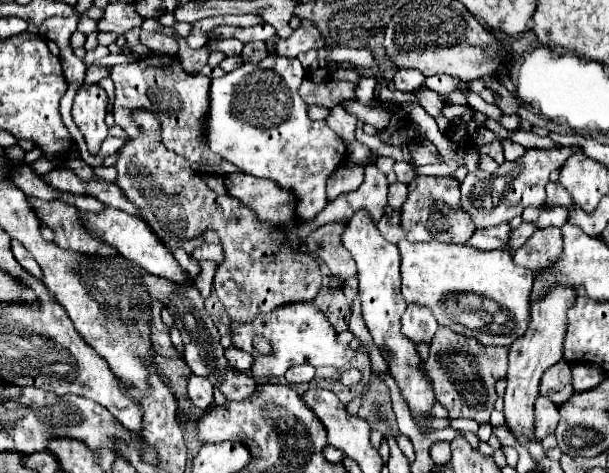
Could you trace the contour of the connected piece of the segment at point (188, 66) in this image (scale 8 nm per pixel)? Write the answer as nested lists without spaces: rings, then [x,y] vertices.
[[[179,37],[179,52],[178,58],[184,71],[186,73],[198,73],[206,63],[208,63],[208,55],[210,55],[210,49],[208,47],[200,47],[200,49],[190,49],[186,45],[186,39]]]

